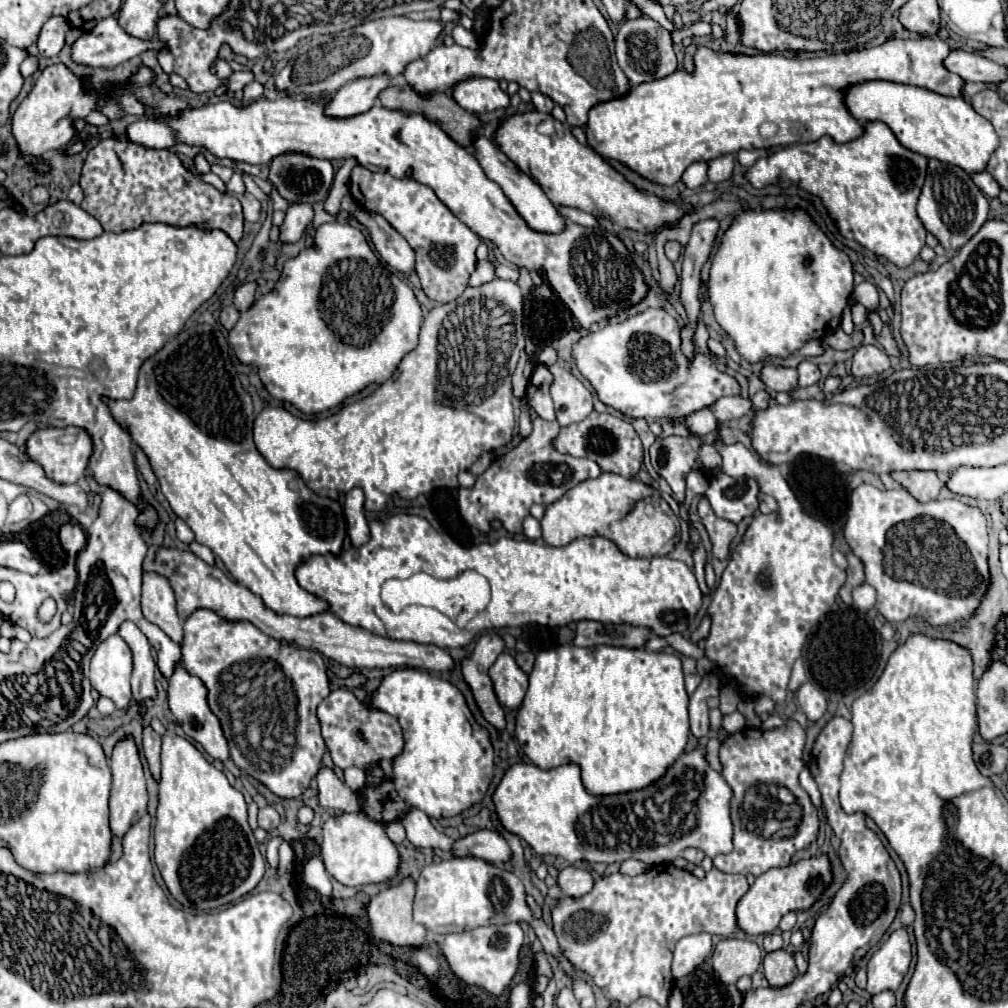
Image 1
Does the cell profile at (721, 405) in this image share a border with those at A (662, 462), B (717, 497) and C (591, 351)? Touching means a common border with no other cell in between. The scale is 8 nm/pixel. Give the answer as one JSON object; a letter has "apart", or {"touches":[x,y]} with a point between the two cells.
{"A":"apart","B":"apart","C":{"touches":[722,397]}}

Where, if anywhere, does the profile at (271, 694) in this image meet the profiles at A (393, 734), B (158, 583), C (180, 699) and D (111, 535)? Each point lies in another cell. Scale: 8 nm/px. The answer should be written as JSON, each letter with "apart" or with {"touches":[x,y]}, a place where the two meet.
{"A":{"touches":[320,723]},"B":{"touches":[183,632]},"C":{"touches":[209,707]},"D":{"touches":[181,654]}}

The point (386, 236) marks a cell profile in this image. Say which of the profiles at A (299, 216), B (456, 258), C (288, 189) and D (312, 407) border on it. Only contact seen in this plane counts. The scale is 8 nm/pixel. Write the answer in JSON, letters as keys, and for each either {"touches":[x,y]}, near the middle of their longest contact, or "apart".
{"A":"apart","B":{"touches":[396,230]},"C":"apart","D":{"touches":[385,262]}}

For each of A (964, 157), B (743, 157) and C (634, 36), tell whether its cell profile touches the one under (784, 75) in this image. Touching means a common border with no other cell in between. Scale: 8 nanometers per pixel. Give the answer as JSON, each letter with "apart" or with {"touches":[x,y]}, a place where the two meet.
{"A":{"touches":[892,82]},"B":{"touches":[751,149]},"C":{"touches":[655,79]}}

